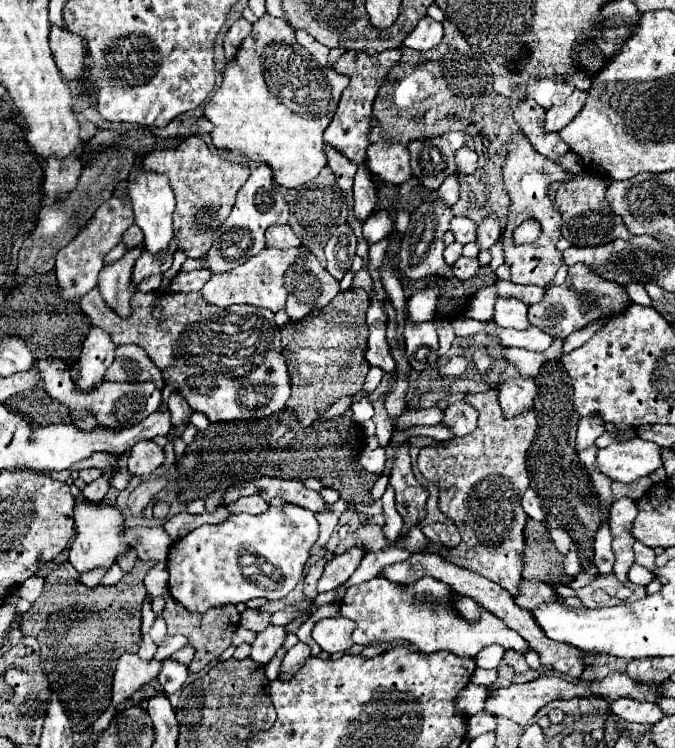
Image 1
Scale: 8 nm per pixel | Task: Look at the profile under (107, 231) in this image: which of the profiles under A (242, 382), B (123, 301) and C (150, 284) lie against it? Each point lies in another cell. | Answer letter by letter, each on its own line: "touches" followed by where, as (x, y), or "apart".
A: touches (88, 291)
B: touches (98, 275)
C: apart

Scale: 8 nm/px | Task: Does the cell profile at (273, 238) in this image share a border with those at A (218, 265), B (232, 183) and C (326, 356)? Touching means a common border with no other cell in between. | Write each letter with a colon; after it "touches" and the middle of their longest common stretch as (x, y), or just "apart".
A: touches (267, 228)
B: apart
C: apart

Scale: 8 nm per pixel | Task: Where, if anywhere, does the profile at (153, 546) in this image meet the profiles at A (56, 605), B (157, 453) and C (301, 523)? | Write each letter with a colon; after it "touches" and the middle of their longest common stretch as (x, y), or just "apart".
A: touches (146, 561)
B: apart
C: touches (168, 551)

